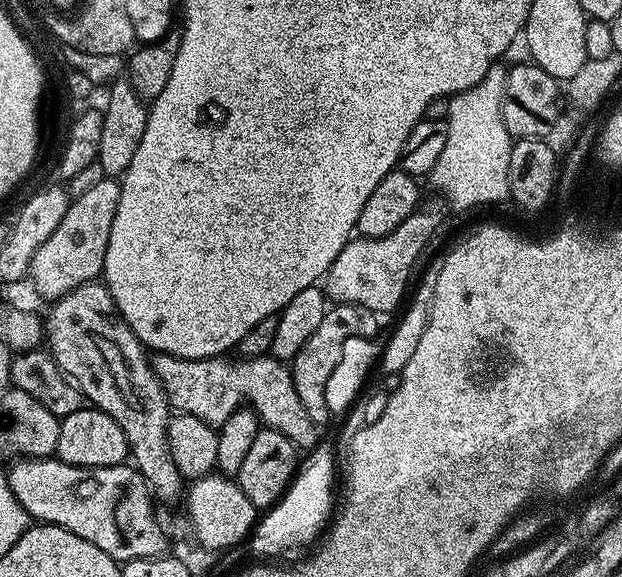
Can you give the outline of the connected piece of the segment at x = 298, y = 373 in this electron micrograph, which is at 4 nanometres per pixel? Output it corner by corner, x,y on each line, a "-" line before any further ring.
339,303
327,310
324,321
320,321
320,325
316,328
316,333
312,333
308,341
304,341
304,349
296,353
289,368
292,381
296,385
296,394
300,396
300,405
304,405
304,413
308,413
312,422
319,425
331,422
332,416
325,400
325,385
337,362
340,361
344,341
357,335
374,337
379,331
373,311
364,309
360,305

